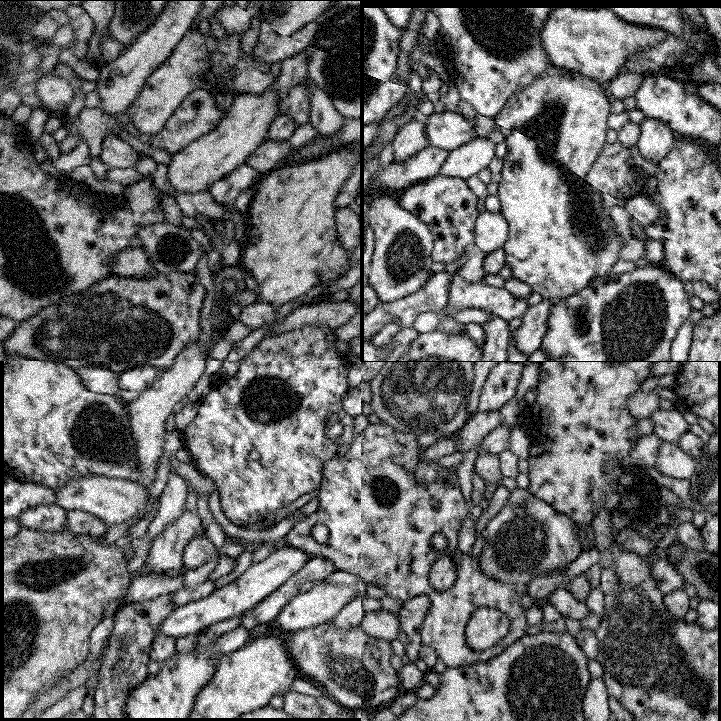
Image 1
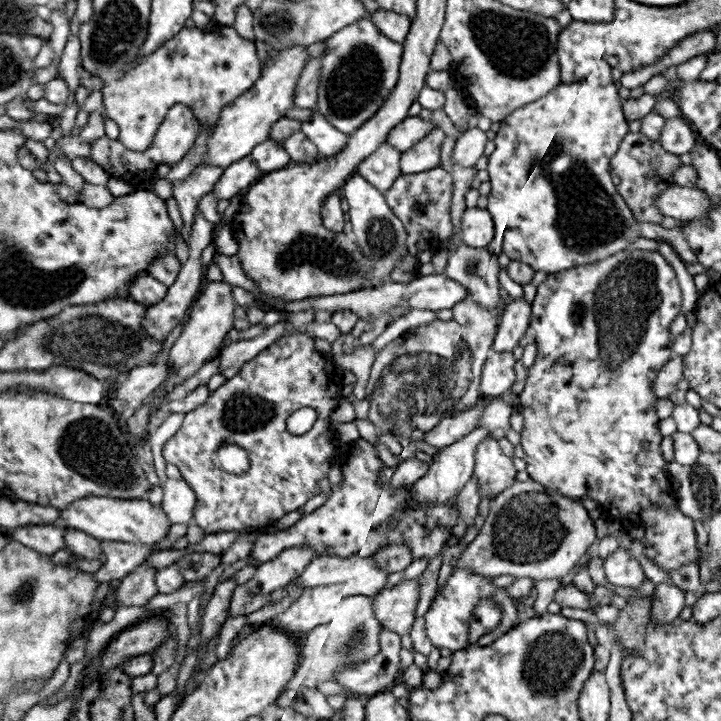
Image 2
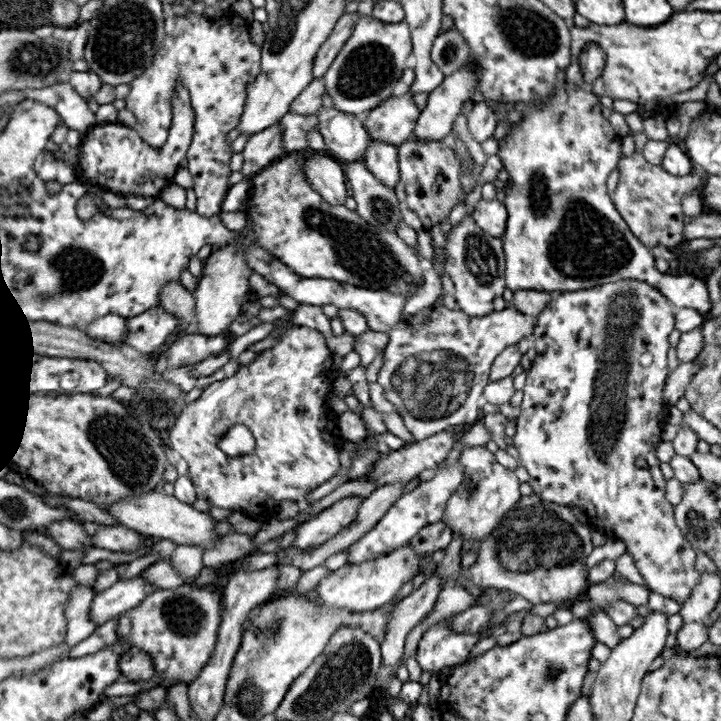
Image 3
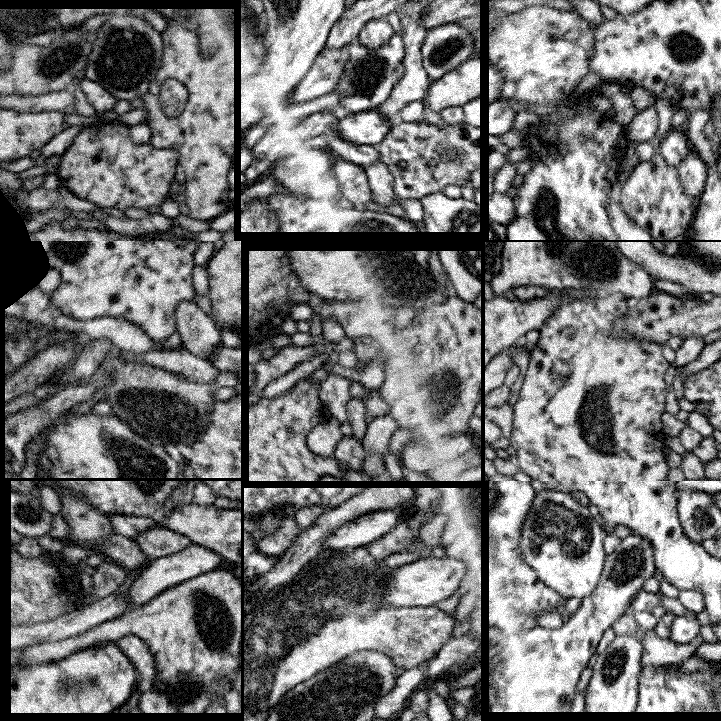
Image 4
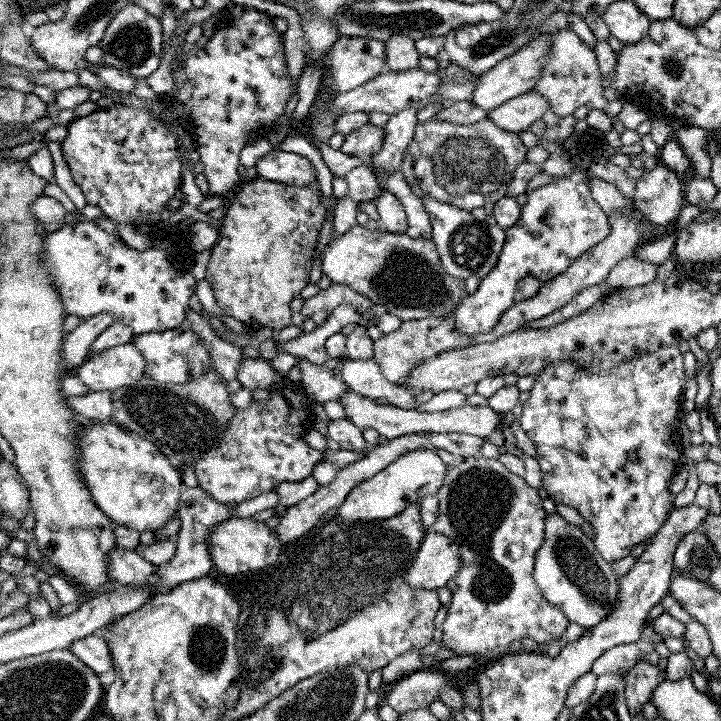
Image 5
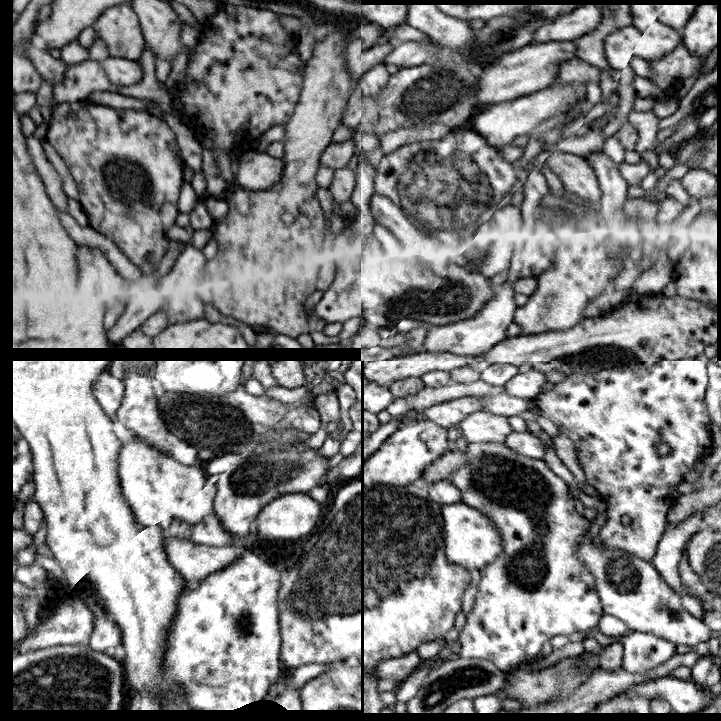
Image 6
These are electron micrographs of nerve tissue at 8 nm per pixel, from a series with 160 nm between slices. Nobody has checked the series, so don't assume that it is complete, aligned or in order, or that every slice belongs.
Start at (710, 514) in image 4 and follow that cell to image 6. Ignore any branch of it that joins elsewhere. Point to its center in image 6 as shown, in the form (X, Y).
(719, 561)

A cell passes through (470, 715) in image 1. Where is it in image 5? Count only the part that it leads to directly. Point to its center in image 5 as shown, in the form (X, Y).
(520, 694)

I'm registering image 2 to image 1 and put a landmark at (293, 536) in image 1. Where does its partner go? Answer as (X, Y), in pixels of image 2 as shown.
(275, 546)

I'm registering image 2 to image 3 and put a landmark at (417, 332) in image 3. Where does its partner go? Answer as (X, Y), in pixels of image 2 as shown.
(405, 340)

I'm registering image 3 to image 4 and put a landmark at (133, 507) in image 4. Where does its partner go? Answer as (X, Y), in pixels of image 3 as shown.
(120, 505)

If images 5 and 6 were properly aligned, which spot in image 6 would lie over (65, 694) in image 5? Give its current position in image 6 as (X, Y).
(95, 685)

